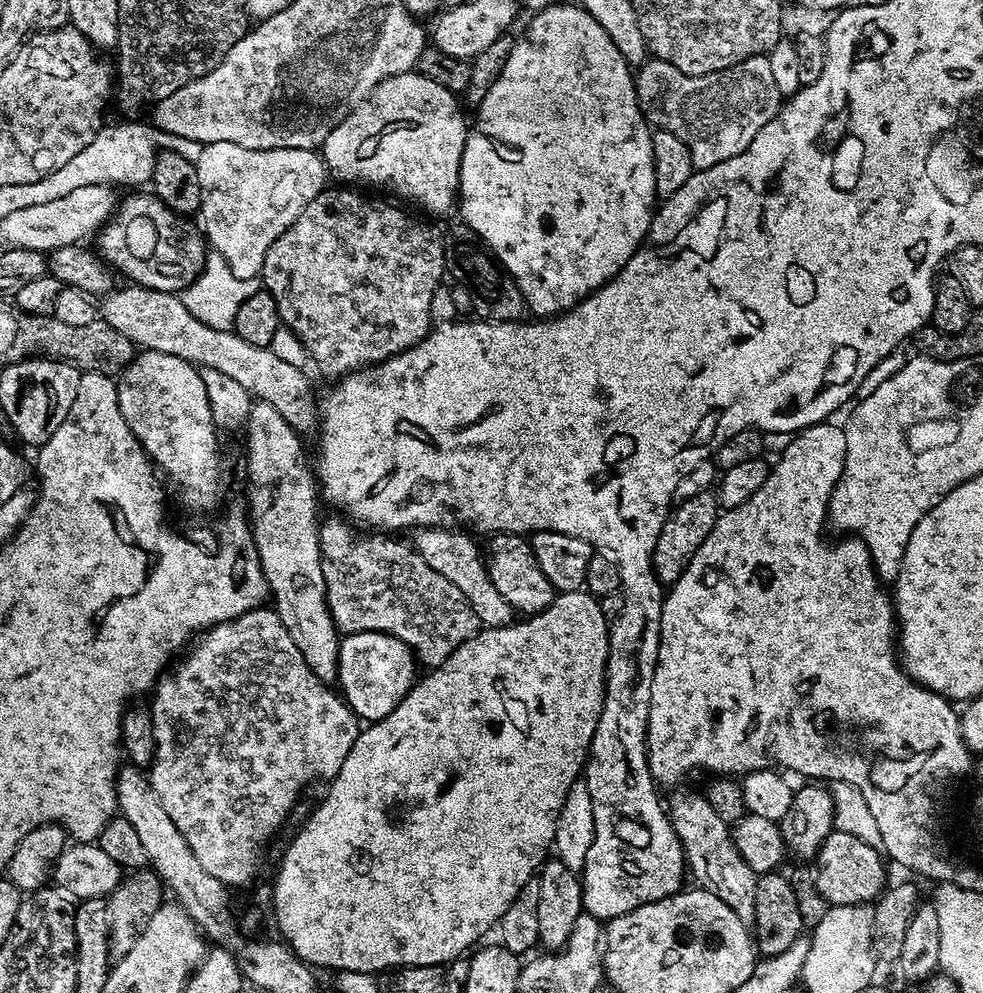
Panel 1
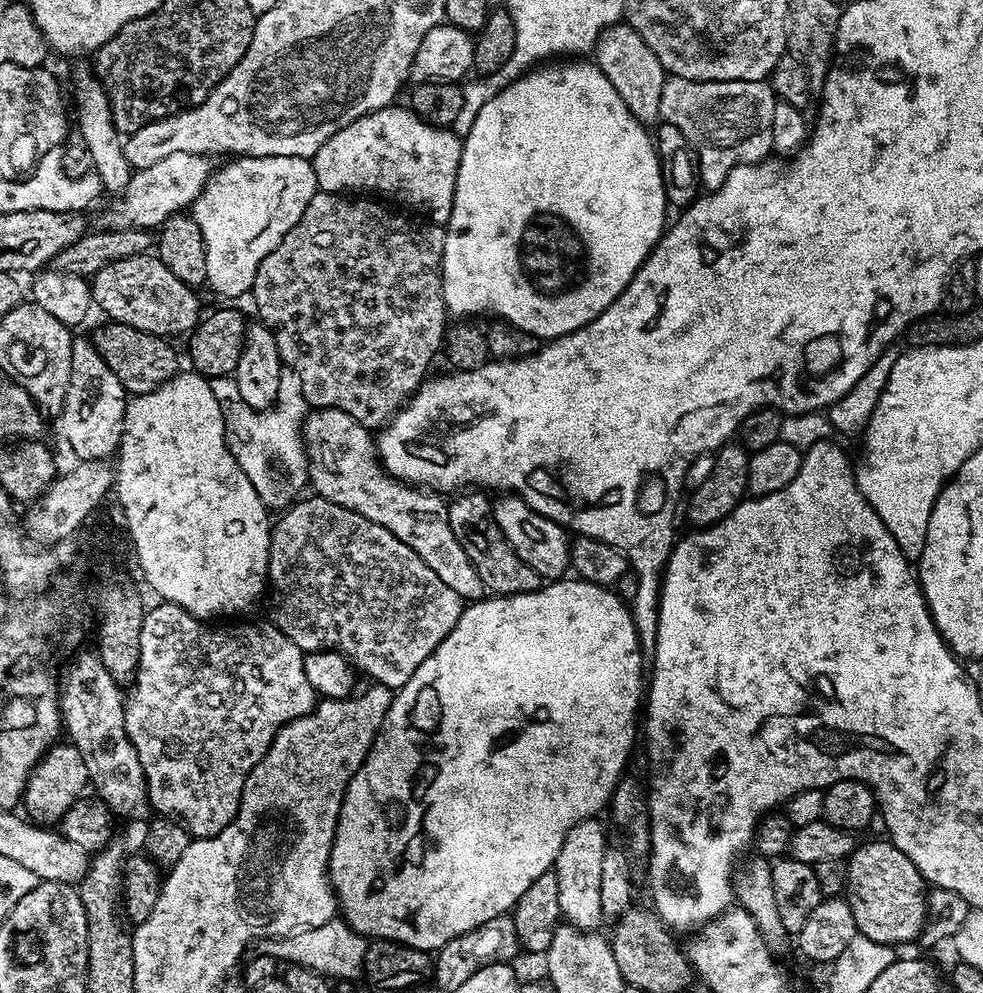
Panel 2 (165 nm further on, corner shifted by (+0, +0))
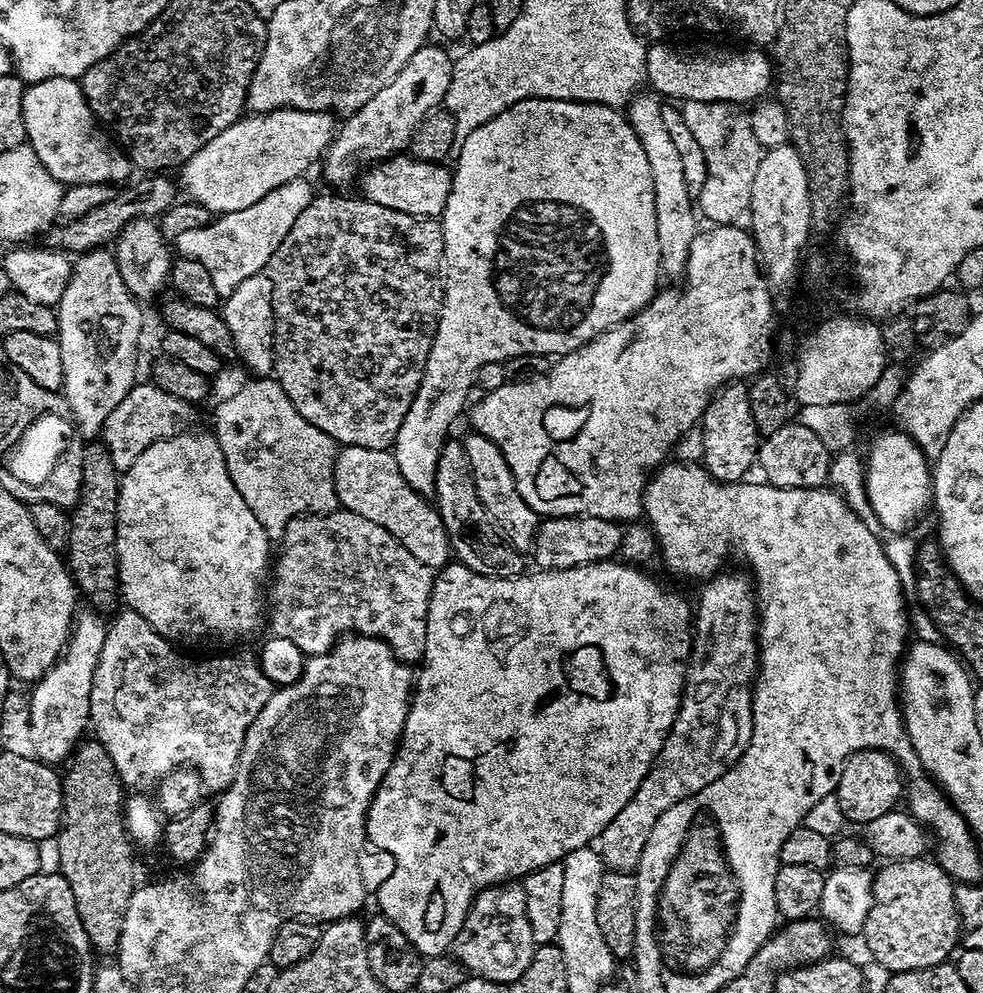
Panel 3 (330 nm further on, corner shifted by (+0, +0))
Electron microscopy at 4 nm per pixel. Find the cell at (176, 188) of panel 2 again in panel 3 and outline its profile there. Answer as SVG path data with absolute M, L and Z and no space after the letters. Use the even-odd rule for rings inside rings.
M293 108L245 115L222 130L218 138L210 138L198 154L180 165L179 187L191 203L201 204L214 214L246 210L258 198L266 198L270 190L301 179L312 160L325 155L334 135L334 124L328 120L331 119L322 118L321 113Z

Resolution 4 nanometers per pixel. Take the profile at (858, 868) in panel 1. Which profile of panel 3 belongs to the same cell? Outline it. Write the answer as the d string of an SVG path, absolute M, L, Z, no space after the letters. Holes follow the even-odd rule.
M932 858L893 860L883 867L872 877L873 905L862 933L862 941L872 955L869 957L886 966L889 974L945 963L957 951L956 943L962 940L952 877Z

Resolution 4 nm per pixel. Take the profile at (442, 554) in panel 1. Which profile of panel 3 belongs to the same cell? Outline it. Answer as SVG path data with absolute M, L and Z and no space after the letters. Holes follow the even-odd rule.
M343 445L337 451L332 477L336 499L343 511L353 512L382 526L382 530L406 546L406 550L410 550L410 554L414 554L414 558L418 558L418 562L427 568L439 570L449 563L450 545L439 512L402 478L391 451Z

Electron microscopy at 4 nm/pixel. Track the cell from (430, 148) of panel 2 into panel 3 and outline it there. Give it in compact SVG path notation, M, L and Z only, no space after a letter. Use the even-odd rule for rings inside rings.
M397 154L373 163L360 180L359 195L378 206L398 210L402 214L425 218L443 217L446 198L450 198L452 172L444 169L443 163L431 164L415 160L411 154Z

